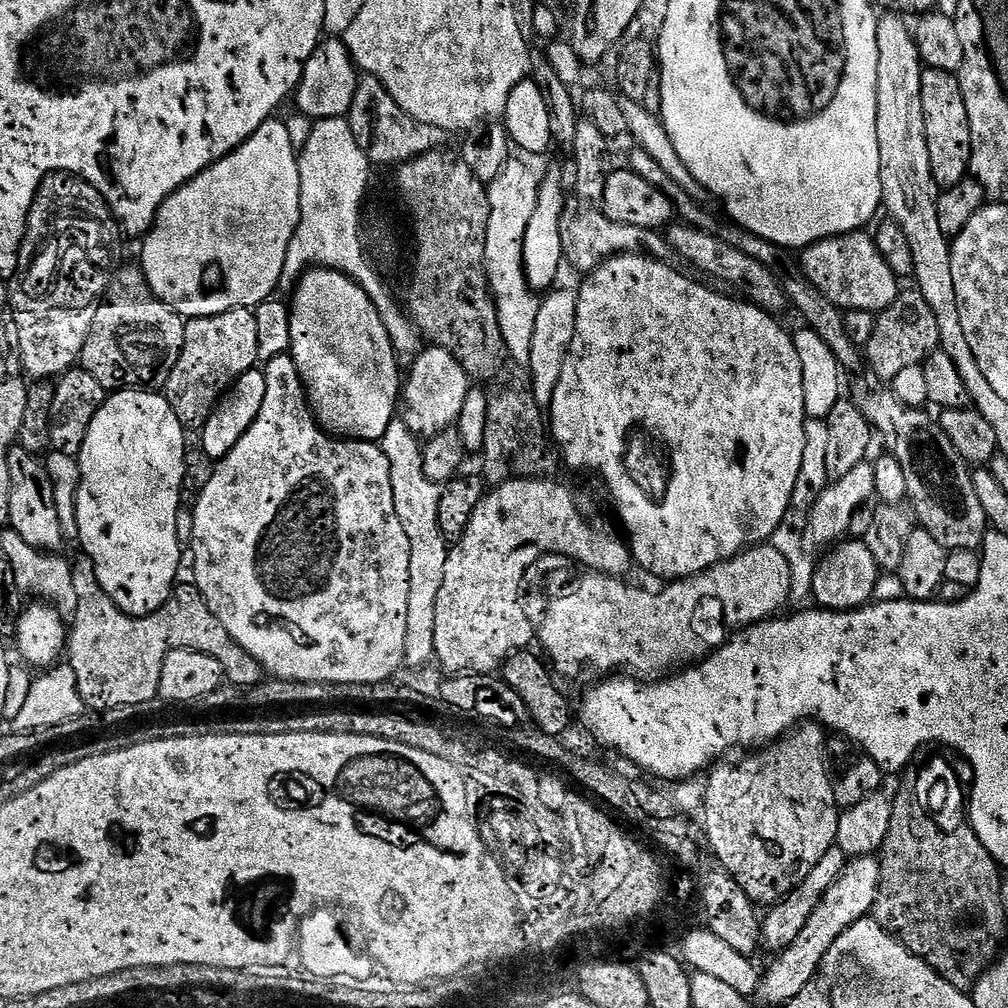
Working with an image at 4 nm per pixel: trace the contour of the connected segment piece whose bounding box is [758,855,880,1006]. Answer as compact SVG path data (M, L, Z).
M875 855L857 856L845 863L842 874L826 890L826 894L818 902L814 914L802 926L802 934L790 942L785 952L779 953L776 960L769 966L768 972L763 973L758 989L759 999L764 999L768 1004L783 1006L796 998L806 985L813 983L820 972L820 963L830 946L854 922L865 919L871 913L874 902L878 898L878 882L880 881L880 862Z

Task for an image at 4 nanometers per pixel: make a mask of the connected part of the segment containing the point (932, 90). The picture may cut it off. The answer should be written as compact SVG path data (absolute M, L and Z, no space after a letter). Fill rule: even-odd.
M924 69L922 114L926 118L926 150L930 150L930 170L934 174L937 189L943 190L962 182L969 175L972 139L970 118L966 114L966 98L962 98L962 86L957 73Z

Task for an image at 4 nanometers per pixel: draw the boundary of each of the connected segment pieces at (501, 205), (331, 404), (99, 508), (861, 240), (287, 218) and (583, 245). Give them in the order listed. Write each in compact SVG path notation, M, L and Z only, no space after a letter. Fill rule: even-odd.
M509 159L508 165L487 185L490 202L490 218L486 230L486 254L484 271L488 273L488 287L496 302L496 313L506 346L519 364L530 362L530 341L534 339L534 322L538 322L540 300L528 287L522 266L522 238L526 238L526 225L534 214L538 202L540 182L522 161Z
M316 266L305 272L296 281L290 296L290 342L290 355L307 391L317 424L325 432L346 440L380 442L398 416L402 369L397 364L397 352L390 342L390 334L386 334L386 326L382 326L382 318L366 290L333 268Z
M121 390L111 393L105 399L103 406L94 414L94 422L90 422L90 430L86 433L86 442L82 442L82 450L78 457L80 461L80 485L76 499L76 513L78 514L78 543L84 547L83 555L91 560L96 571L96 580L106 590L106 594L128 616L149 616L154 610L161 608L172 597L172 589L177 587L176 575L180 572L180 551L182 545L178 538L176 523L181 510L180 491L184 481L184 435L186 429L182 422L178 422L178 414L170 406L164 395L156 390Z
M864 231L847 232L841 236L831 236L816 244L809 244L798 256L800 268L844 312L850 310L870 310L874 313L885 312L898 299L902 291L901 281L886 266L886 258L878 254L875 239Z
M270 118L262 126L258 126L258 130L254 130L254 134L249 140L238 145L233 152L229 152L221 160L209 164L194 179L186 181L177 192L167 196L164 199L164 205L158 210L156 221L152 223L151 228L143 237L144 253L141 254L139 263L143 267L144 276L156 297L182 317L213 316L235 308L255 310L263 300L269 299L279 289L282 270L286 262L286 250L290 246L290 238L294 238L294 230L300 221L300 175L298 174L300 161L298 151L291 145L285 121L280 118L276 119Z
M588 206L585 212L576 212L564 216L562 230L562 246L567 267L577 268L581 274L593 272L601 264L611 260L613 256L647 256L660 264L670 266L678 274L692 276L694 269L668 245L667 239L659 231L644 229L642 226L623 225L612 222L603 210Z

